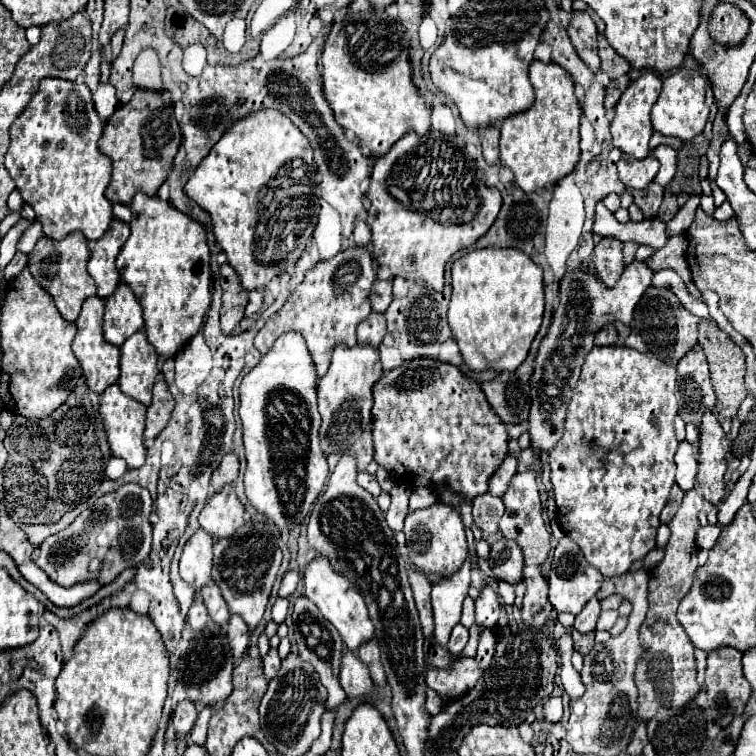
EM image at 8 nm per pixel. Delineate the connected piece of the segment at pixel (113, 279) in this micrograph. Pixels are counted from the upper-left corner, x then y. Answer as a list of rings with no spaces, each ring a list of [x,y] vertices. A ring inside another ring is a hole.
[[[114,219],[110,223],[110,229],[96,241],[96,245],[92,249],[92,257],[88,261],[88,273],[96,281],[98,297],[102,297],[102,299],[106,299],[110,293],[114,293],[114,289],[120,283],[120,273],[118,273],[114,261],[116,261],[122,245],[128,241],[128,237],[130,237],[128,223]]]

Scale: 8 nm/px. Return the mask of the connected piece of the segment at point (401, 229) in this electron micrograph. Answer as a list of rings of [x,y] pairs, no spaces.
[[[458,125],[456,133],[450,135],[438,131],[428,131],[424,137],[406,133],[386,155],[378,157],[370,175],[370,189],[366,193],[370,199],[370,209],[366,223],[372,231],[374,261],[388,267],[394,277],[424,281],[434,291],[442,291],[444,267],[448,259],[456,251],[470,247],[476,239],[480,239],[500,211],[500,191],[486,187],[484,169],[486,163],[482,159],[480,137],[476,131],[468,131],[464,125]]]

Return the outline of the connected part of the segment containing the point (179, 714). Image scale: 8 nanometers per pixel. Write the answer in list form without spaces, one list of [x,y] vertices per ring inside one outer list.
[[[182,701],[174,707],[172,711],[172,725],[176,729],[178,735],[190,735],[190,729],[194,727],[194,721],[196,721],[196,715],[198,715],[198,707],[192,703],[192,701]]]

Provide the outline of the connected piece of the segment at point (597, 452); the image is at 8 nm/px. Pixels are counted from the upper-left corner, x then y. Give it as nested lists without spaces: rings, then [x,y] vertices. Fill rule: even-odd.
[[[626,345],[598,347],[588,353],[572,401],[568,405],[564,433],[556,449],[550,453],[550,483],[558,507],[558,523],[562,531],[574,539],[586,561],[596,567],[602,577],[622,575],[638,559],[654,549],[660,511],[668,503],[674,485],[674,453],[678,439],[674,433],[676,405],[676,369],[658,361],[652,353],[638,353]]]

